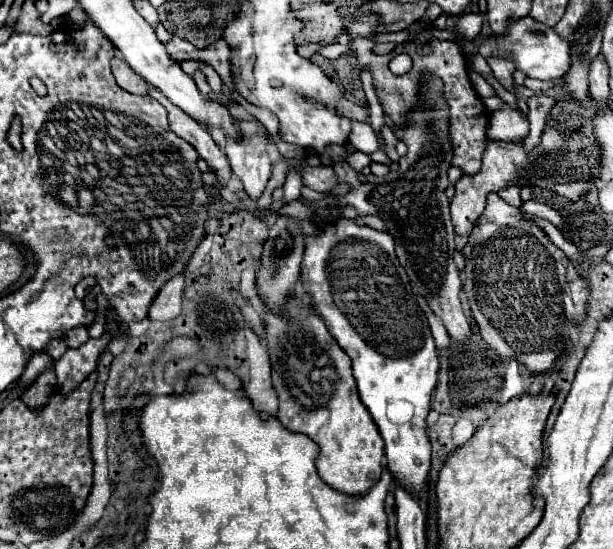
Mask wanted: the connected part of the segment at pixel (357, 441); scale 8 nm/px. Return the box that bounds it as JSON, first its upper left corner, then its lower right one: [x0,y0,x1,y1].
[263,299,383,495]

